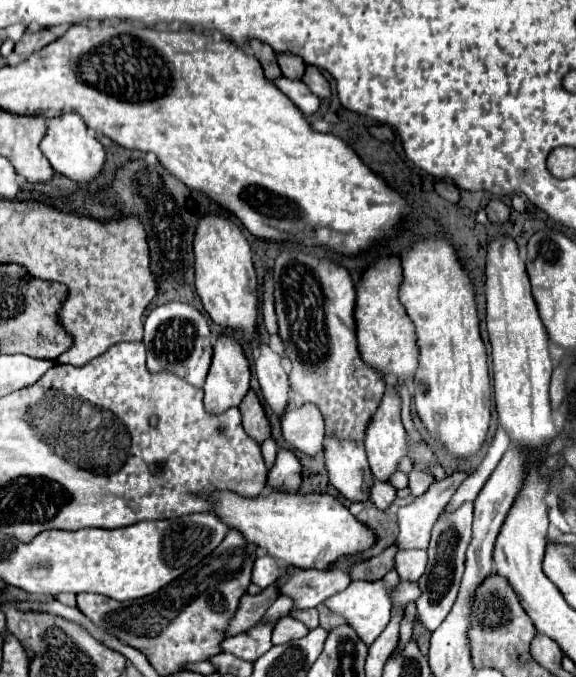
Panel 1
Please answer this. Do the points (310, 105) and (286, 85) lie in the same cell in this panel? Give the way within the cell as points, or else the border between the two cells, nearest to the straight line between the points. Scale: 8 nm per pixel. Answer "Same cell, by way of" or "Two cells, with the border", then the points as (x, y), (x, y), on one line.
Same cell, by way of (304, 102)

